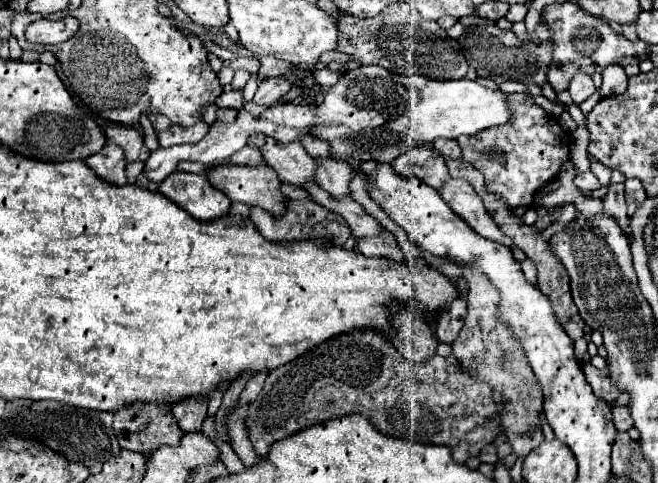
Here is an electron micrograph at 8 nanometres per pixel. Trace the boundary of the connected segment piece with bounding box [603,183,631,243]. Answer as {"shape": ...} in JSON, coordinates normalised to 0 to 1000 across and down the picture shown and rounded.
{"shape":[[[929,379],[926,400],[916,412],[916,429],[919,429],[919,441],[938,458],[938,466],[947,474],[947,482],[953,487],[953,495],[959,503],[959,470],[956,470],[956,445],[953,445],[953,424],[950,424],[950,404],[947,404],[944,379]]]}

